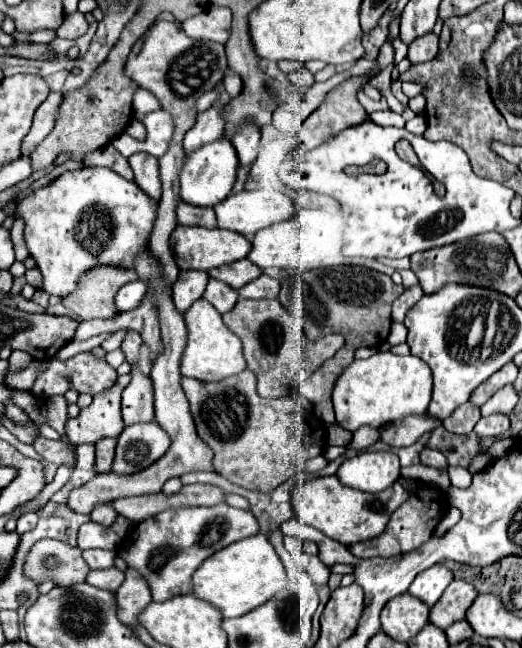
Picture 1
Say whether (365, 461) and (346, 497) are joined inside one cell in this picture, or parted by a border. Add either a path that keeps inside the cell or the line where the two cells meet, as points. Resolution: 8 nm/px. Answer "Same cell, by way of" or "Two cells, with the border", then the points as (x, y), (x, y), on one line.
Two cells, with the border (336, 475), (342, 484), (369, 493), (383, 492), (398, 481)

